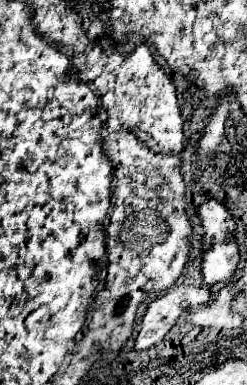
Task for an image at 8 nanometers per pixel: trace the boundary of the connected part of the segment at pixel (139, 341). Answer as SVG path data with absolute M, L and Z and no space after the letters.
M208 286L170 288L164 296L156 298L148 306L142 318L142 330L136 338L136 350L146 350L156 342L160 342L186 310L208 304L210 298L212 298L212 292Z

